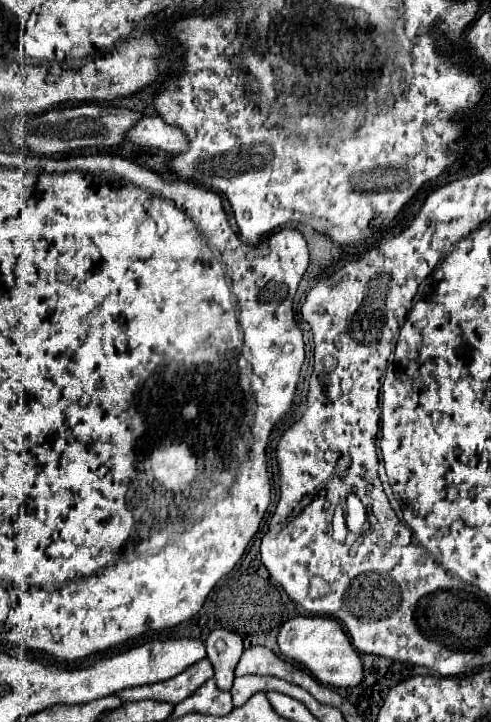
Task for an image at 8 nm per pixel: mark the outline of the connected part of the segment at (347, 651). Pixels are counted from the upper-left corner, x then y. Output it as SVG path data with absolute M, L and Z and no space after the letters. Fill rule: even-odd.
M294 617L282 625L282 629L278 633L278 647L280 647L282 655L308 667L308 671L312 671L312 675L324 685L354 687L364 677L362 661L336 619Z

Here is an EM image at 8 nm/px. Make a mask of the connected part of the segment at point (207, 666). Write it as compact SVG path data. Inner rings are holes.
M202 659L194 665L190 665L184 673L180 673L178 677L172 677L170 681L162 681L162 683L152 683L152 685L144 685L144 687L132 687L126 691L120 691L118 697L128 701L142 701L142 699L160 699L160 701L168 701L172 705L184 701L186 697L190 697L202 683L206 683L208 679L214 677L214 669L212 663L208 659Z

